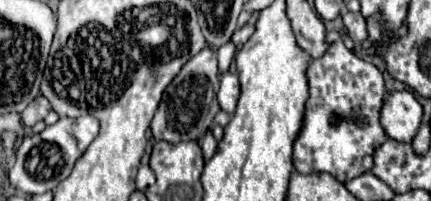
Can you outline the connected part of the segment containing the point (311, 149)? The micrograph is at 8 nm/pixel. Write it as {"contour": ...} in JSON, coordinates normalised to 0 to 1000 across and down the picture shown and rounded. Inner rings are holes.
{"contour":[[[794,204],[761,234],[752,284],[715,333],[719,493],[710,512],[705,632],[682,711],[682,831],[696,861],[766,861],[789,910],[863,851],[868,751],[900,692],[882,622],[896,433],[886,363],[826,284]]]}

